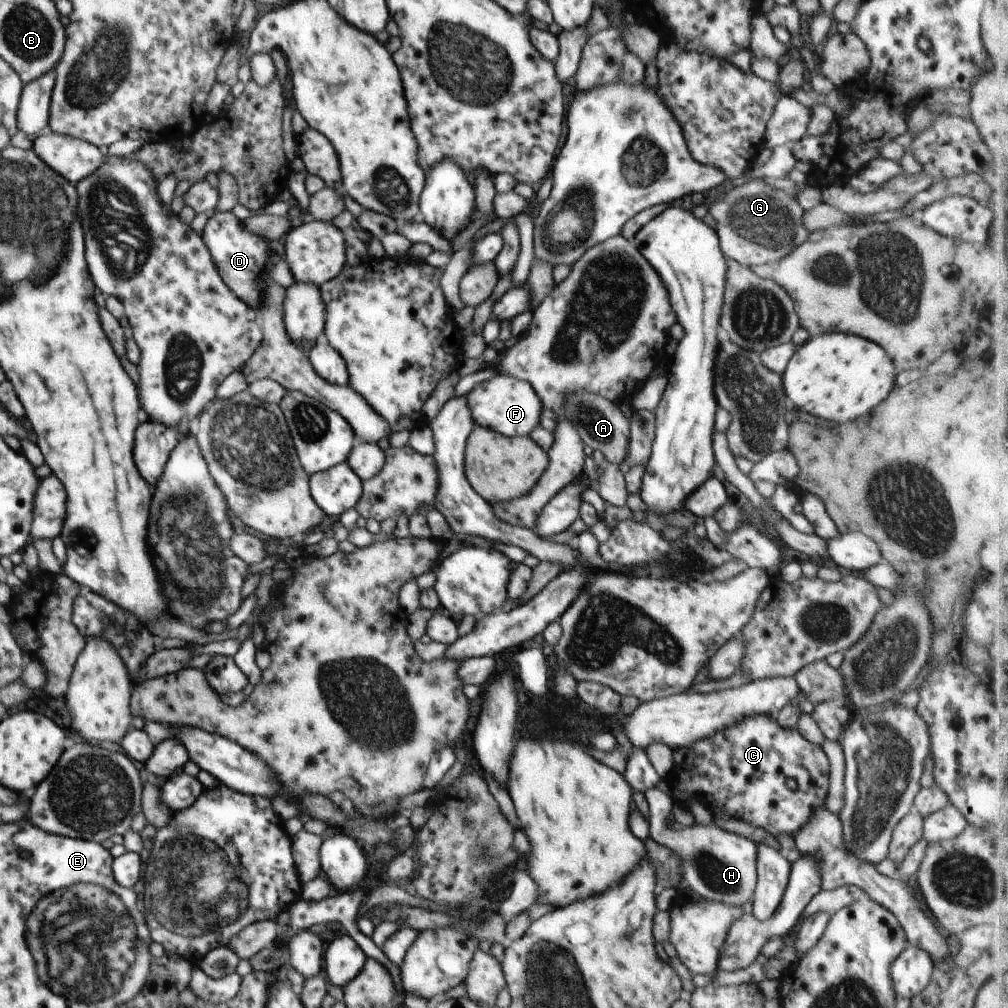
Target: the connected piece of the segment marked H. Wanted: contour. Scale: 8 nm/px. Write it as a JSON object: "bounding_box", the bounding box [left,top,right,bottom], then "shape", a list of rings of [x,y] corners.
{"bounding_box":[649,814,757,908],"shape":[[[649,814],[649,836],[654,838],[658,844],[664,844],[681,858],[683,868],[683,884],[690,886],[692,890],[698,893],[704,899],[726,903],[731,907],[747,908],[753,902],[753,896],[757,885],[757,844],[750,839],[744,838],[730,831],[722,830],[718,825],[702,826],[694,822],[689,827],[683,827],[681,830],[674,830],[670,826],[656,824],[652,820],[652,814]]]}

